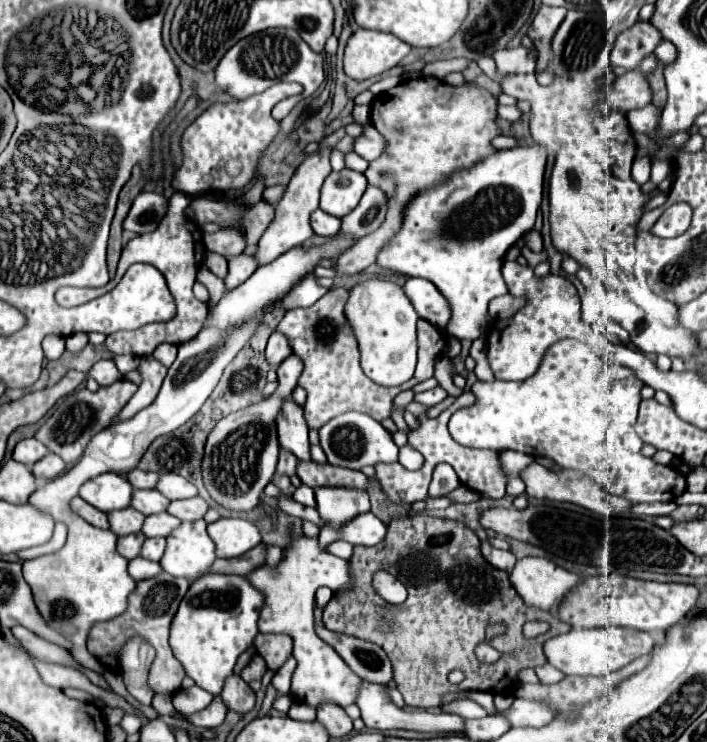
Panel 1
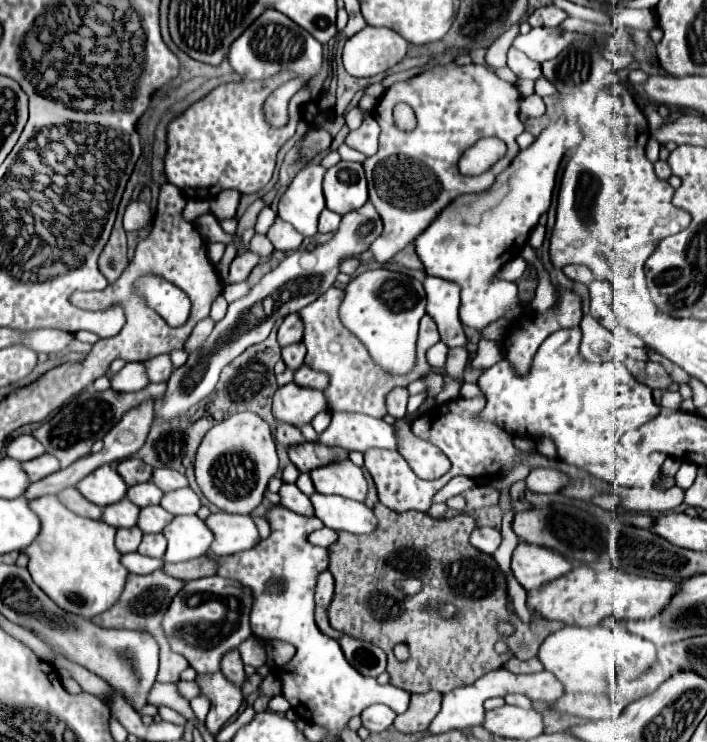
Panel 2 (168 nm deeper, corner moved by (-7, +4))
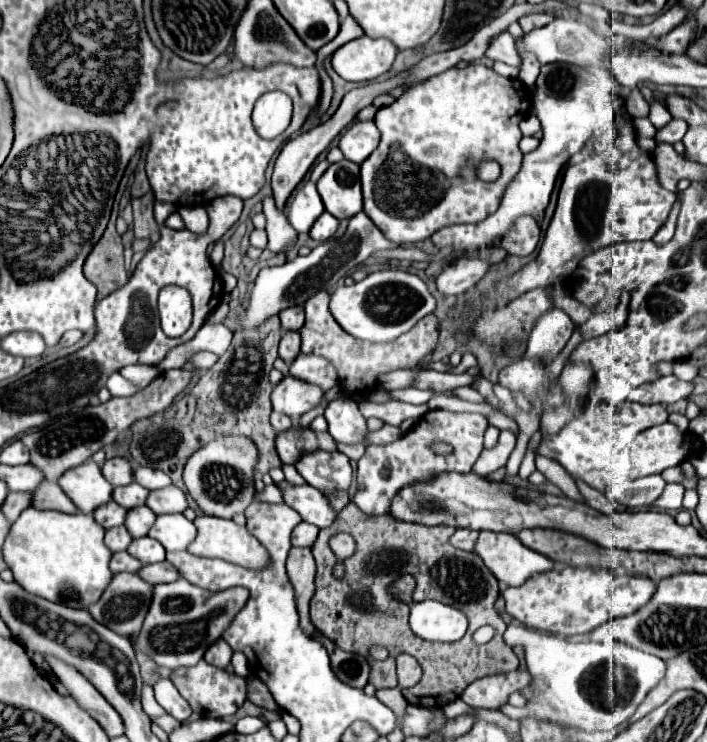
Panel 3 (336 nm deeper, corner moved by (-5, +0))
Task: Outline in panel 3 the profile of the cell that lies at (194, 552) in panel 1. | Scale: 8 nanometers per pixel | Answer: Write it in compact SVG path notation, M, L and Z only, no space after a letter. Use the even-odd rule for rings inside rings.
M160 514L148 532L150 538L158 540L168 552L186 550L196 536L196 528L182 514Z

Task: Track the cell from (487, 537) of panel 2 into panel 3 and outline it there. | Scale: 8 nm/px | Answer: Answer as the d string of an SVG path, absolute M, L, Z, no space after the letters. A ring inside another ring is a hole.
M456 530L452 536L450 536L450 544L454 548L460 548L460 550L472 550L474 548L474 538L478 538L478 532L474 530Z

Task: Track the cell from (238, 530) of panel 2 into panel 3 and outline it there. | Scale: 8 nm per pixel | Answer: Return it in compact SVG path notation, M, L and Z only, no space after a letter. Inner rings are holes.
M196 516L194 526L198 530L194 542L188 546L188 552L194 556L204 556L204 558L220 558L250 570L262 570L270 564L270 556L266 552L266 548L254 538L250 536L250 532L246 532L244 526L238 526L234 520L224 520L224 518L216 518L216 516Z

